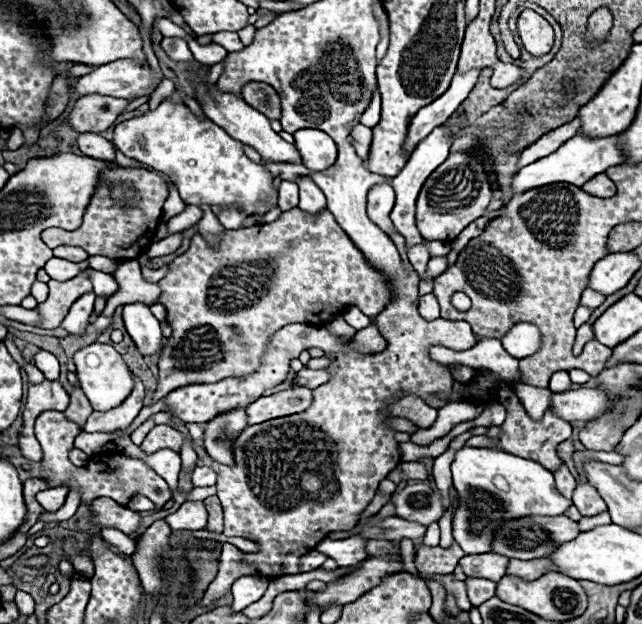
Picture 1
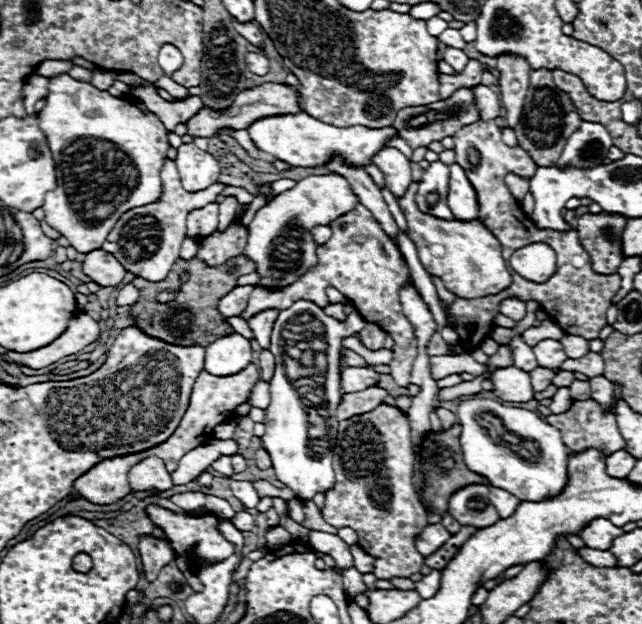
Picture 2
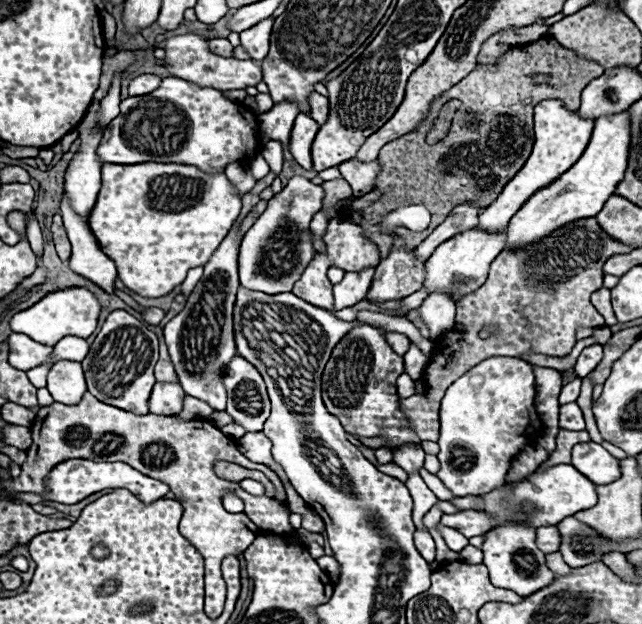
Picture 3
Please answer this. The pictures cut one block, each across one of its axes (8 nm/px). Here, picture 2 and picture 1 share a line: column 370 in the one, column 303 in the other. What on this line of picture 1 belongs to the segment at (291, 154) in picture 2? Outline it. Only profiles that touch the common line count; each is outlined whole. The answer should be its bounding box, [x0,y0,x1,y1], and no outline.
[294,128,338,170]

